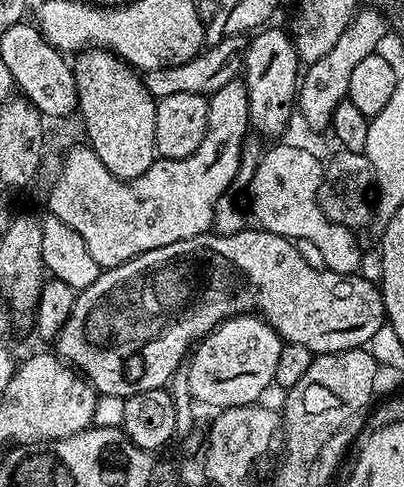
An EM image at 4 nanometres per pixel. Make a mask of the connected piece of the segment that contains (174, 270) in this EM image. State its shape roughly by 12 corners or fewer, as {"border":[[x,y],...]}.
{"border":[[261,228],[174,240],[77,293],[55,349],[125,399],[259,315],[316,356],[384,296]]}

